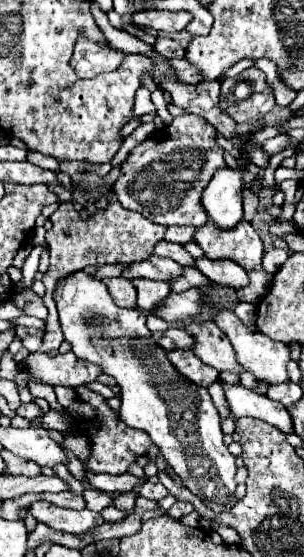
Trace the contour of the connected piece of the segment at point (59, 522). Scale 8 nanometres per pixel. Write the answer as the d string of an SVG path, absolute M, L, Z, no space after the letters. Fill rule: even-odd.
M37 500L31 506L31 514L37 522L47 524L53 530L61 530L61 532L71 532L71 534L85 534L91 528L103 524L103 518L99 512L91 512L91 510L67 510L67 508L59 508L47 500Z

